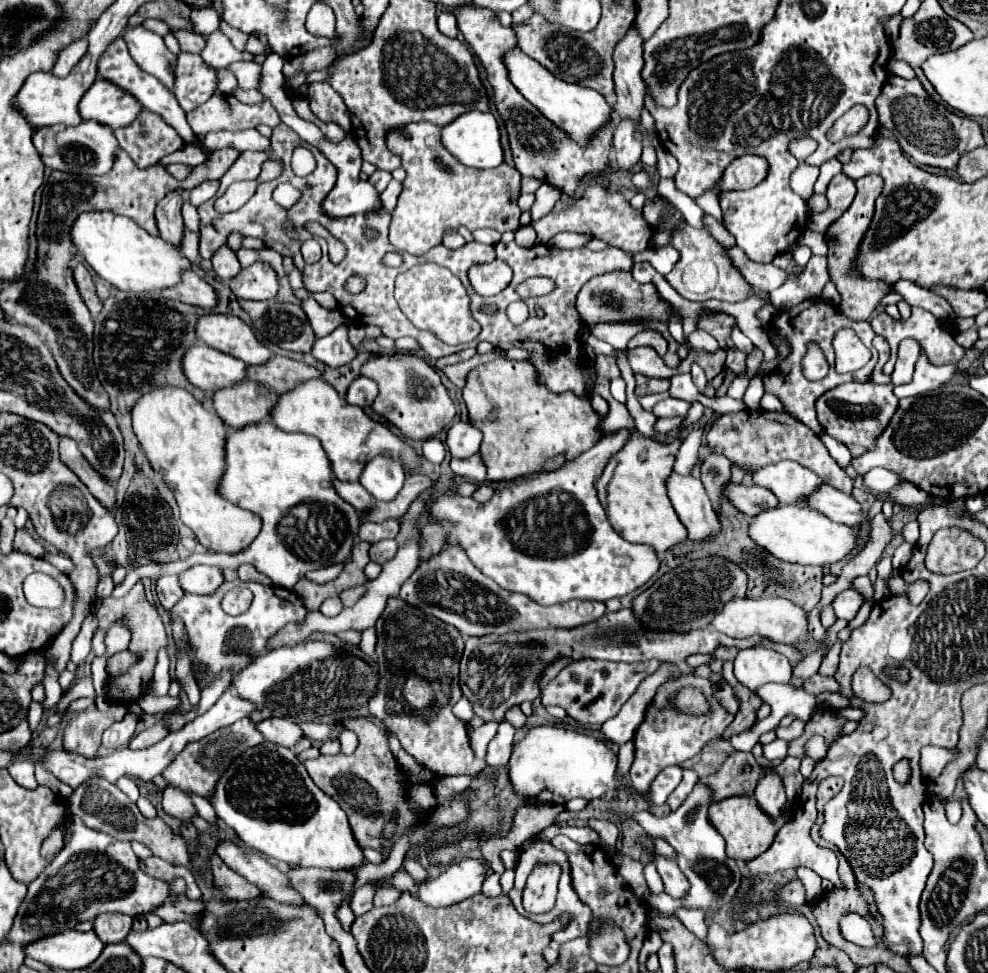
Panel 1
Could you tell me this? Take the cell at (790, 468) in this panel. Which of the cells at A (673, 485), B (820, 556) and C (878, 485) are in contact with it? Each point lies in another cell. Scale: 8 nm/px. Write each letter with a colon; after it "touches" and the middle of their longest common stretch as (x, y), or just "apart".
A: apart
B: touches (789, 504)
C: apart

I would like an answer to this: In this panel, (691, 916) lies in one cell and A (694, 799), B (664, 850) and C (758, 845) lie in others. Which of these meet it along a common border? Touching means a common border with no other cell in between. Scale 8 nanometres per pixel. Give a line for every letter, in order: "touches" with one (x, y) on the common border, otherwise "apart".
A: touches (686, 907)
B: apart
C: apart

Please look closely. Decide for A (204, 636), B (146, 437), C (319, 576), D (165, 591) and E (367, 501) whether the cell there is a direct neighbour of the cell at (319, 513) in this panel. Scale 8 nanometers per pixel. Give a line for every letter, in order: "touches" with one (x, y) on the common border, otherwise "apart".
A: touches (280, 586)
B: touches (233, 504)
C: touches (323, 567)
D: touches (164, 576)
E: touches (343, 498)

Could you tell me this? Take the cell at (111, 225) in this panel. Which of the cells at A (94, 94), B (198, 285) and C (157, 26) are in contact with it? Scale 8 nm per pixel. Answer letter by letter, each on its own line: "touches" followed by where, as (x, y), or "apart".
A: apart
B: touches (178, 280)
C: apart

